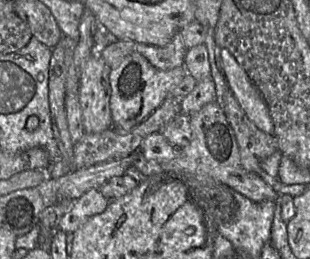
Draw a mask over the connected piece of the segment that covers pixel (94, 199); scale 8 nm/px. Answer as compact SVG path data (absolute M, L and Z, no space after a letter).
M98 189L89 190L72 202L72 208L58 219L56 229L66 234L74 234L89 219L103 213L109 202Z

